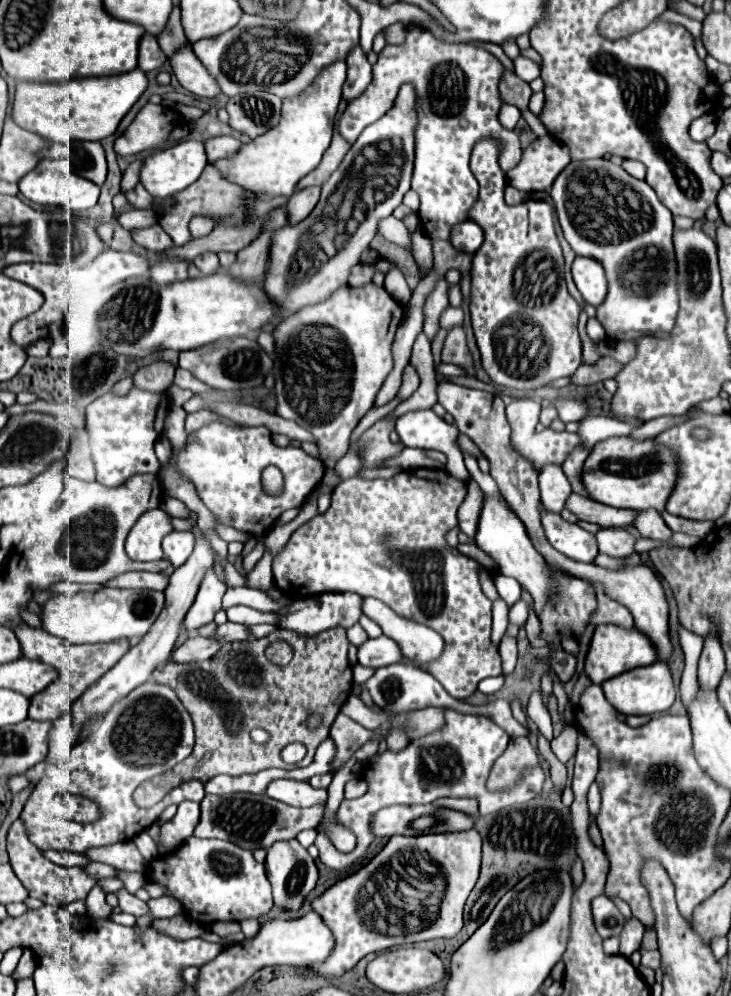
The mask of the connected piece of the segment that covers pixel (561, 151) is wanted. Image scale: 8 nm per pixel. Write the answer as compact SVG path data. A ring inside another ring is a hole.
M542 135L522 151L520 163L510 169L506 177L508 183L520 191L548 191L568 163L568 147L552 139L552 135Z

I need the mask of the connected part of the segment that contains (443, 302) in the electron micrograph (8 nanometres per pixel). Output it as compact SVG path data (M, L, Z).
M440 279L436 283L436 289L426 297L424 303L424 333L428 335L430 341L438 331L438 319L446 307L448 307L448 283Z

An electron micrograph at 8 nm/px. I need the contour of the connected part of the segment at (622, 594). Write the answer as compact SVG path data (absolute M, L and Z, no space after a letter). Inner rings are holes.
M532 539L532 545L545 558L545 560L576 577L586 577L590 581L600 581L606 589L606 593L616 599L618 603L622 603L634 617L636 629L644 635L648 635L648 639L652 639L652 645L656 647L658 653L658 661L668 663L668 659L672 657L672 643L670 643L670 629L668 629L668 601L666 601L666 593L662 583L658 581L658 577L654 575L654 571L646 565L636 565L636 567L628 567L628 569L620 569L620 571L610 571L610 569L602 569L593 564L582 565L582 562L574 561L565 555L556 551L550 543L546 541L538 541Z

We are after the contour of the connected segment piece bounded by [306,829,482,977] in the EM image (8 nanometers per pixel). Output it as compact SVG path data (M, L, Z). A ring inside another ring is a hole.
M476 829L390 837L384 849L362 869L312 899L312 909L334 935L334 949L324 963L314 963L306 967L306 971L314 977L342 977L368 953L428 939L454 937L464 925L462 909L478 881L480 859L482 837ZM368 883L374 883L374 891L366 891Z

